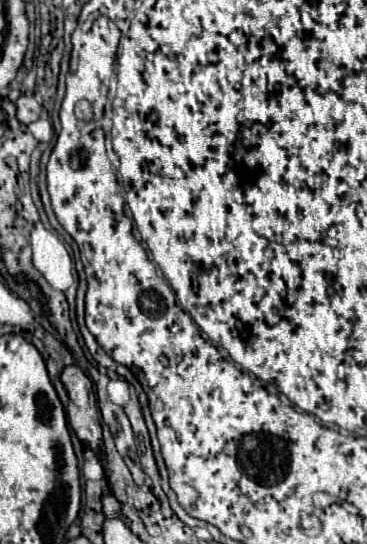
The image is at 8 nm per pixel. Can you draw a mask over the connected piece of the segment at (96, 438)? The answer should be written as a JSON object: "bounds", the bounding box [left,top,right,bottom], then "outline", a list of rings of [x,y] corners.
{"bounds":[61,367,101,453],"outline":[[[65,367],[61,371],[61,381],[69,393],[69,423],[83,443],[101,453],[101,423],[97,415],[97,399],[93,393],[91,379],[79,367]]]}

